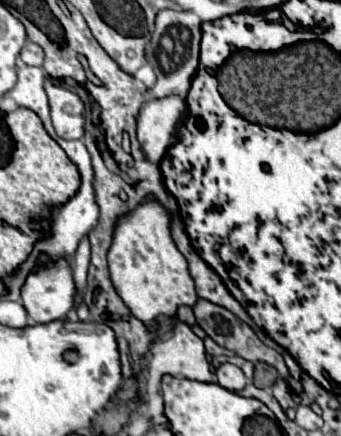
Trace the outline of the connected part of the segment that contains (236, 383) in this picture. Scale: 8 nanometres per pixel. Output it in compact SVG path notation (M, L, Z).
M229 362L221 364L221 366L215 370L215 376L219 378L219 382L221 382L221 386L223 386L223 388L233 390L233 392L243 390L243 388L245 388L245 384L247 384L245 374L243 374L235 364L229 364Z

